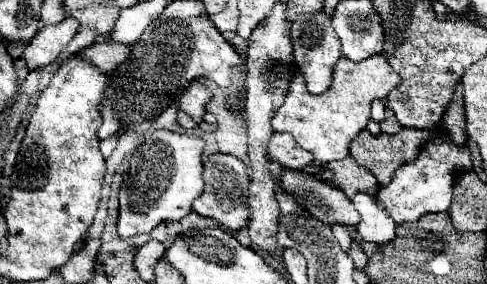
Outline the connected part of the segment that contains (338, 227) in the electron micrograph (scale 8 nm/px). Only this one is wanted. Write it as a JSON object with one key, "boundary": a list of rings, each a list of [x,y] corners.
{"boundary":[[[334,224],[331,226],[331,229],[343,251],[348,252],[352,243],[348,226],[342,224]]]}

